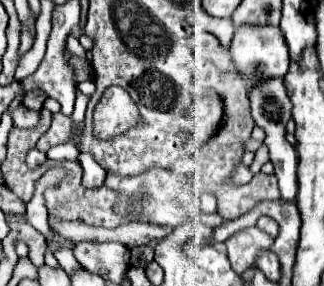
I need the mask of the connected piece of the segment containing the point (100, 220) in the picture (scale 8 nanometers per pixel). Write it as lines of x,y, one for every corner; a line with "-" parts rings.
64,162
64,170
66,170
66,176
52,188
48,188
44,192
44,198
46,198
46,206
52,214
56,216
64,216
66,220
82,220
86,224
94,224
94,226
104,226
104,228
116,228
120,224
126,224
126,222
132,222
132,220
138,220
136,216
128,216
126,220
122,220
120,216
114,216
112,212
112,204
114,200
118,200
118,192
102,186
102,188
96,188
96,190
86,190
80,182
82,178
82,166
78,162

